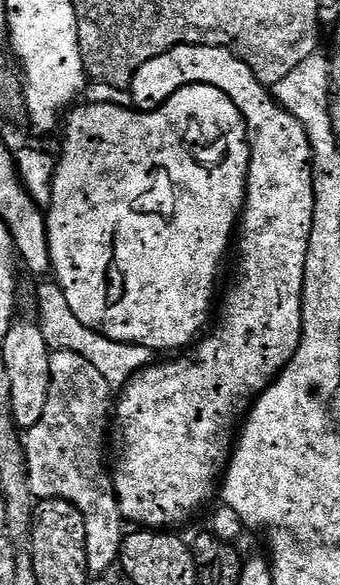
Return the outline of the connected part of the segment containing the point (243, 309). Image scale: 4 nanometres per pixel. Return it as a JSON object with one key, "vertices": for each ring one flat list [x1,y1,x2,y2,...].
{"vertices":[[184,44,183,46,175,46,171,50,167,50,163,54,159,54,155,58,151,58,147,62,143,62,143,66,139,66,139,70,135,74,135,78,129,83,127,89,128,95,133,95,133,101,131,101,132,107,137,110,152,110,154,108,160,108,165,101,170,100,173,95,180,90,180,88,186,88,192,84,206,84,207,86,215,86,218,88,227,99,241,111,241,116,245,120,245,126,249,130,249,188,245,191,245,210,241,213,241,219,239,221,239,231,235,236,235,256,237,252,237,277,233,280,233,285,230,286,229,292,225,296,225,305,220,305,219,316,221,312,221,328,214,327,212,329,213,336,206,335,204,338,198,339,196,341,195,347,188,354,181,354,178,360,169,360,166,364,160,364,160,362,154,362,147,368,142,368,141,371,137,372,133,376,129,377,129,383,125,385,124,388,120,389,119,399,115,404,115,435,112,437,111,444,117,447,117,461,112,461,111,464,111,475,113,478,113,489,117,495,117,501,121,507,121,515,130,525,133,526,144,526,149,530,173,530,178,526,176,524,185,524,213,495,217,492,217,484,219,488,219,481,222,479,223,473,226,468,229,467,229,457,233,451,233,446,235,443,235,429,238,427,239,421,246,415,247,409,250,407,251,401,260,396,277,376,283,371,283,369,289,365,291,358,299,350,299,342,301,341,301,331,303,330,303,306,301,305,301,299,303,298,303,286,305,285,305,263,307,262,307,246,309,245,309,239,311,238,311,226,313,225,313,211,315,210,315,194,313,193,313,152,312,146,309,145,307,130,304,128,304,123,295,118,289,113,281,104,277,103,274,99,272,91,266,85,259,82,259,78,255,78,255,74,251,74,251,70,245,65,241,59,239,59,234,52,229,52,225,48,212,48,211,46,203,46,202,44]]}

